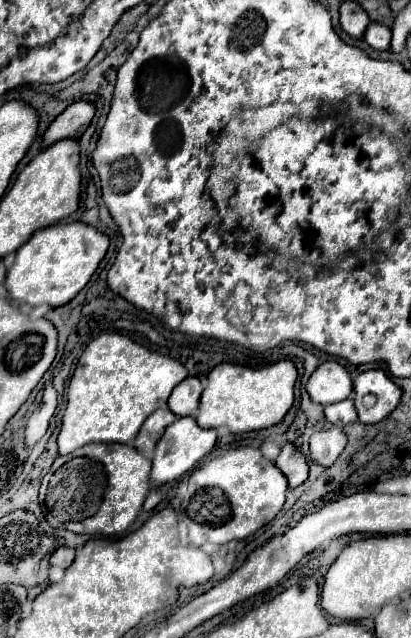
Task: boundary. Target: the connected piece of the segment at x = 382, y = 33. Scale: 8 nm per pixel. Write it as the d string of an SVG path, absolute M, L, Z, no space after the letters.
M370 23L368 31L364 33L364 41L376 51L388 51L390 49L390 37L392 37L390 29L382 27L380 23Z

